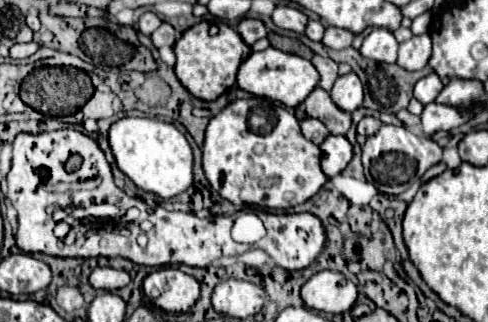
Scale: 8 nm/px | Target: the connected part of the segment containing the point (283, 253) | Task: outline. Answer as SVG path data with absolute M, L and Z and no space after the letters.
M263 212L263 222L267 228L267 236L257 242L257 248L265 250L277 266L285 270L301 270L315 262L319 252L323 250L325 232L321 226L321 220L313 214L271 214Z

